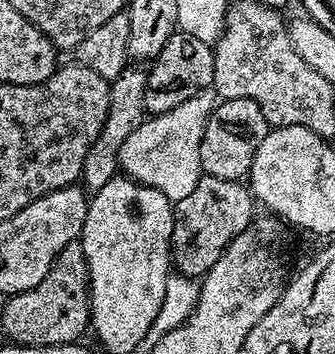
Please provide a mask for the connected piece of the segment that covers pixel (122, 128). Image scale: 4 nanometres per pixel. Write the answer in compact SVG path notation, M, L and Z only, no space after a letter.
M127 68L117 78L110 81L111 104L107 108L107 120L103 124L103 128L99 128L99 136L87 148L87 156L83 160L81 169L79 182L86 191L96 192L99 188L103 188L103 184L118 177L117 153L119 148L123 148L123 140L127 140L127 136L131 136L131 132L135 132L135 128L139 128L139 124L144 122L147 117L146 88L147 73L141 68Z

